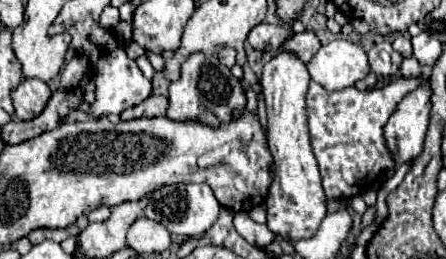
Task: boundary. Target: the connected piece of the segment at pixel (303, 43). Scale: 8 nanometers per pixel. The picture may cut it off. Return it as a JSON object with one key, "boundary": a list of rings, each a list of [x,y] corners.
{"boundary":[[[311,31],[293,35],[289,41],[285,41],[285,49],[287,51],[293,51],[303,63],[309,63],[311,57],[317,53],[319,47],[321,47],[321,43],[315,37],[315,33],[311,33]]]}

